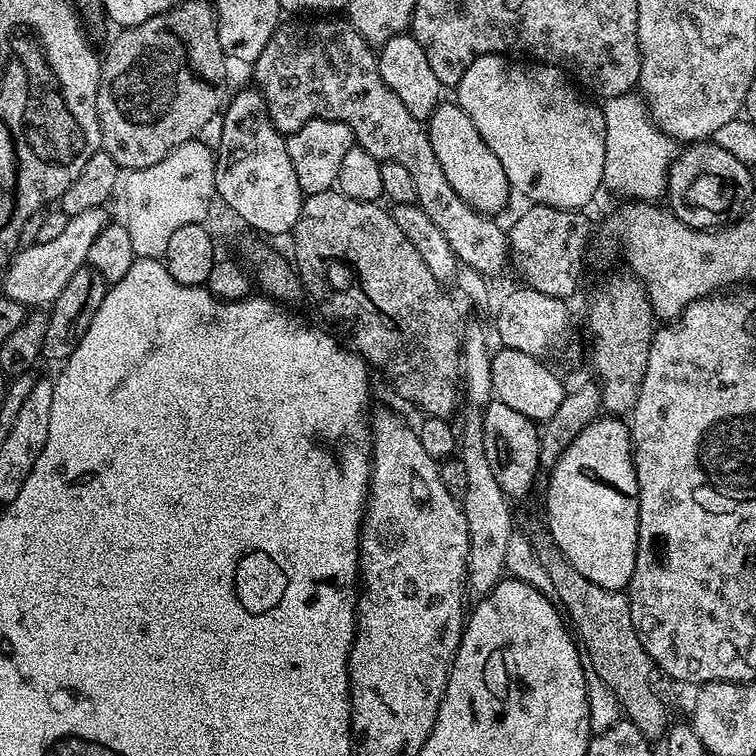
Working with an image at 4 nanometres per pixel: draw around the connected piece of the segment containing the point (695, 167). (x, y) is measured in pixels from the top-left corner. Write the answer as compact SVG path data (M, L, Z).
M692 142L685 148L668 168L667 207L691 228L715 230L731 225L753 203L753 169L714 142Z

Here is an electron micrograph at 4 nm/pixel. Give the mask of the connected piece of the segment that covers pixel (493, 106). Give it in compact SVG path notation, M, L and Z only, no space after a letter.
M493 54L490 56L480 56L474 62L470 62L468 69L462 74L462 78L454 85L455 103L459 104L466 114L470 114L470 122L474 122L474 127L478 129L478 134L482 134L482 142L502 162L502 170L506 170L509 189L513 193L521 192L525 196L525 201L533 204L545 204L555 208L571 208L573 210L587 209L587 204L596 196L596 191L601 191L604 183L604 163L606 162L606 122L604 121L604 112L596 109L591 104L591 99L583 100L570 83L569 77L561 69L543 62L524 62L528 64L519 64L519 59L509 58L504 54Z

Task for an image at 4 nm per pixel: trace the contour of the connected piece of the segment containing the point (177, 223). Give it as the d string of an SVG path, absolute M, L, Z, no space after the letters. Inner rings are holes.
M199 139L176 147L162 162L129 171L122 182L126 222L137 259L161 259L167 243L181 226L203 223L215 199L215 157Z

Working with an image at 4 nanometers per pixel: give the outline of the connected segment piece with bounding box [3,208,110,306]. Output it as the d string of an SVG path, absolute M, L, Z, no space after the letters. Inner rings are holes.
M104 208L86 210L86 214L71 217L66 230L62 230L62 234L54 238L54 242L36 243L28 249L19 249L3 273L3 295L25 306L51 305L58 294L62 294L62 286L70 282L70 278L79 268L85 267L94 238L98 238L98 234L110 222L110 216L106 213Z

